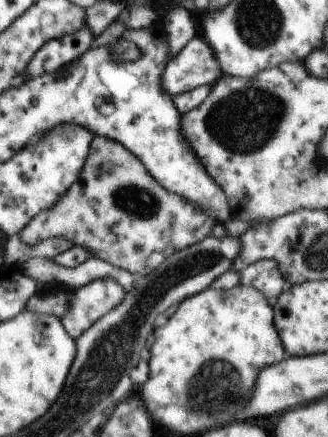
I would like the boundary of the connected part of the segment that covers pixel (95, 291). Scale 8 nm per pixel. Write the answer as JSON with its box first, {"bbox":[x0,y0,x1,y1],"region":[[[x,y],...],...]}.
{"bbox":[60,279,126,338],"region":[[[95,279],[83,287],[66,292],[69,307],[60,320],[70,336],[77,338],[103,315],[123,303],[126,291],[115,279]]]}

